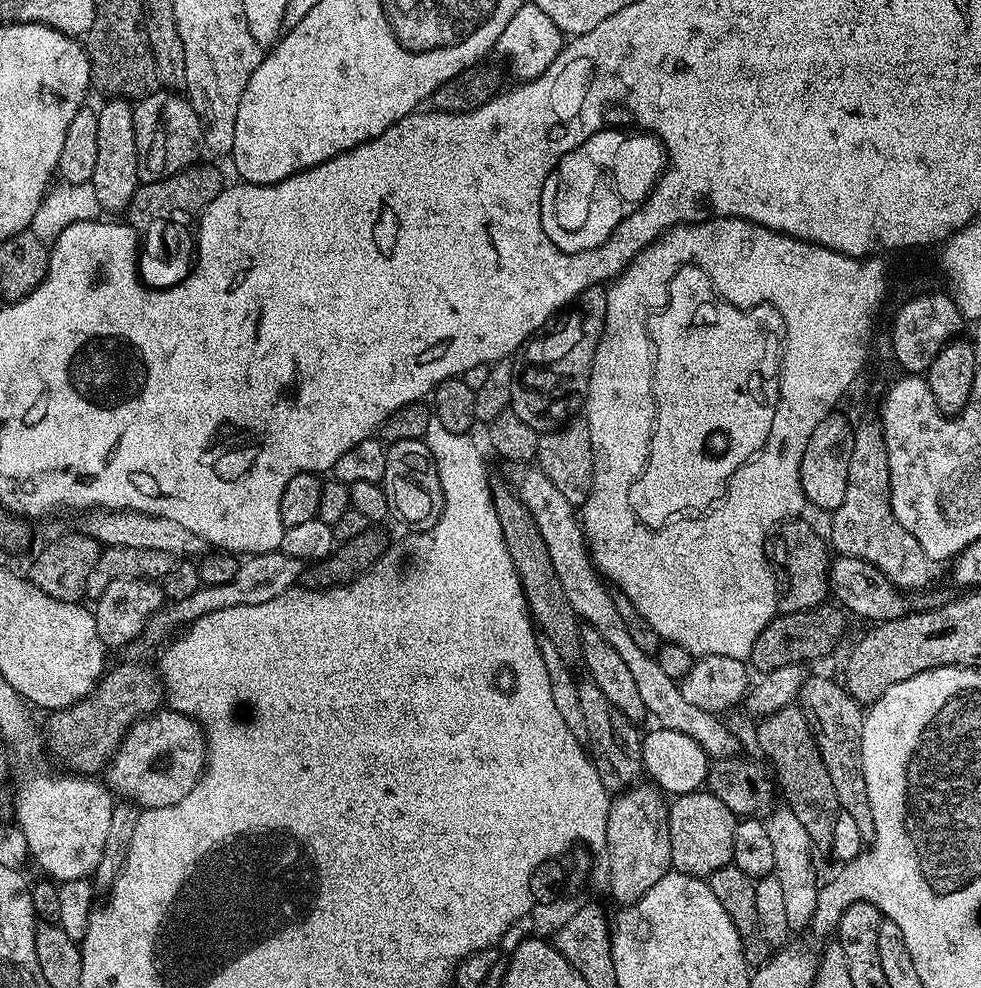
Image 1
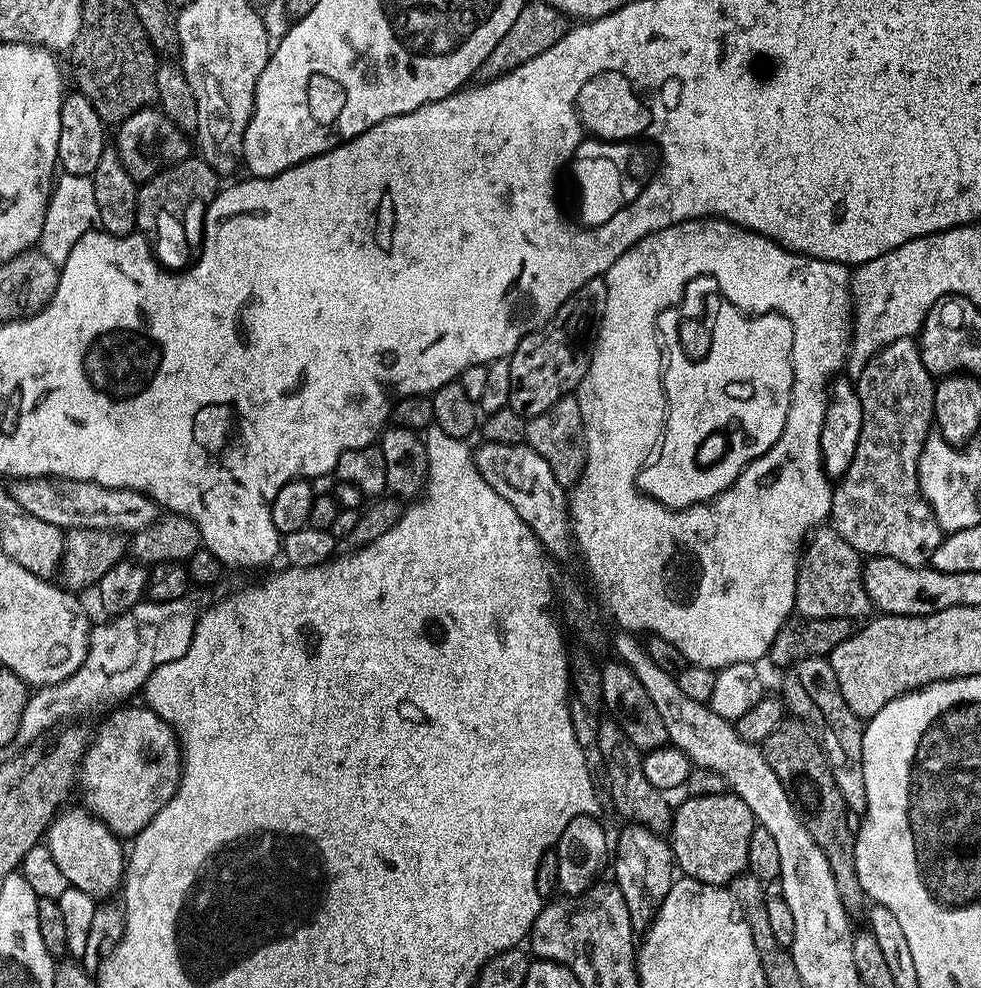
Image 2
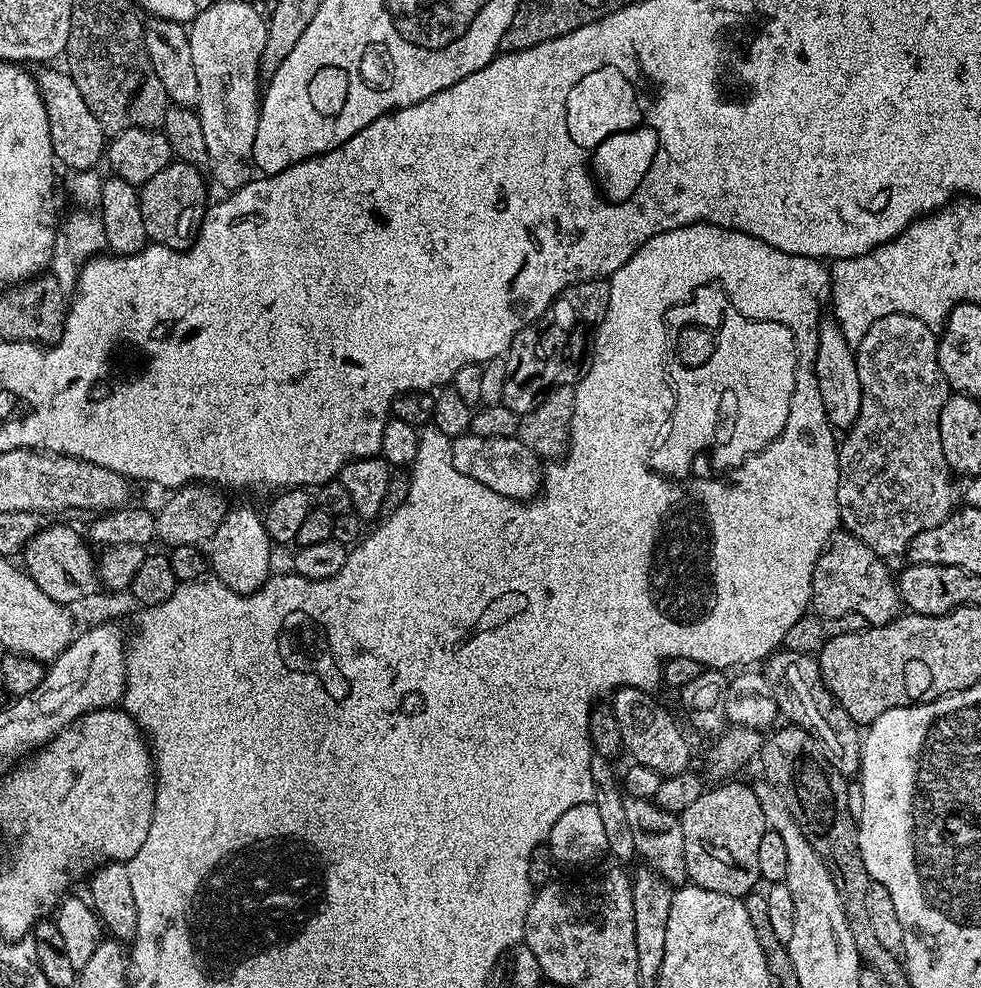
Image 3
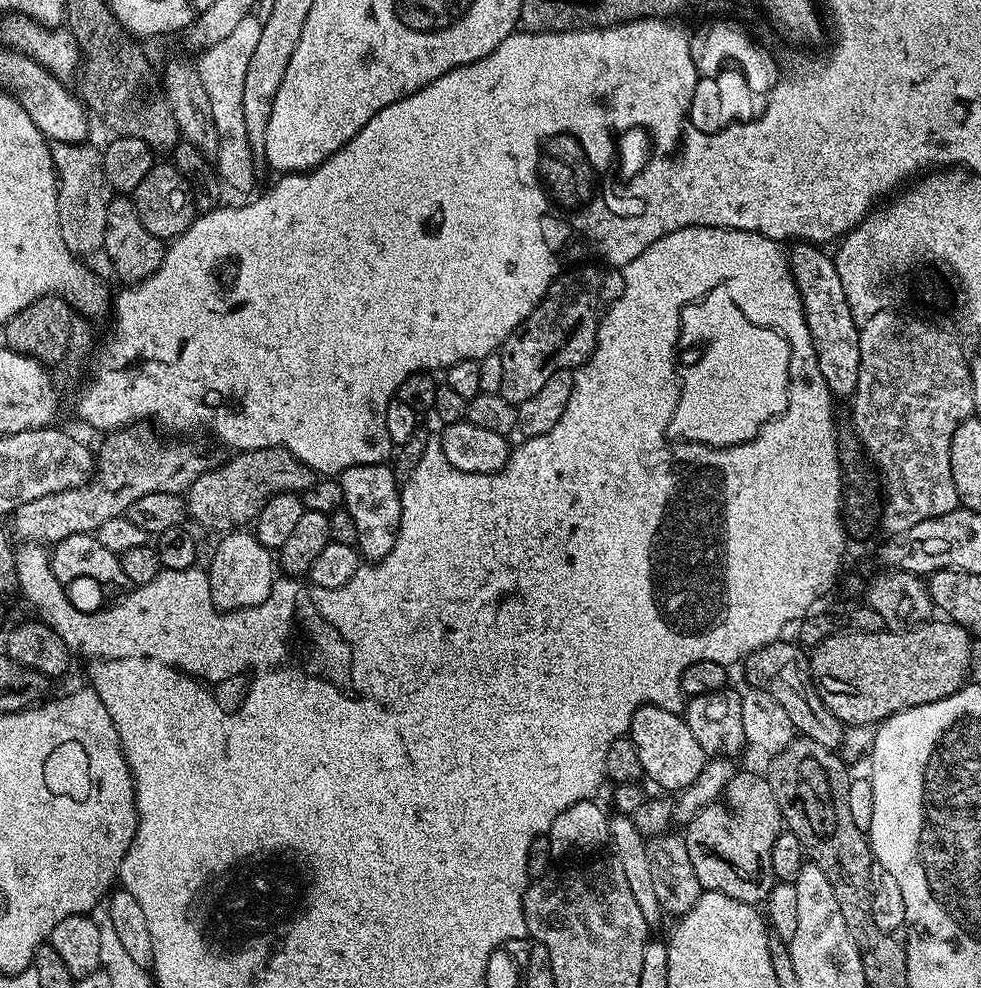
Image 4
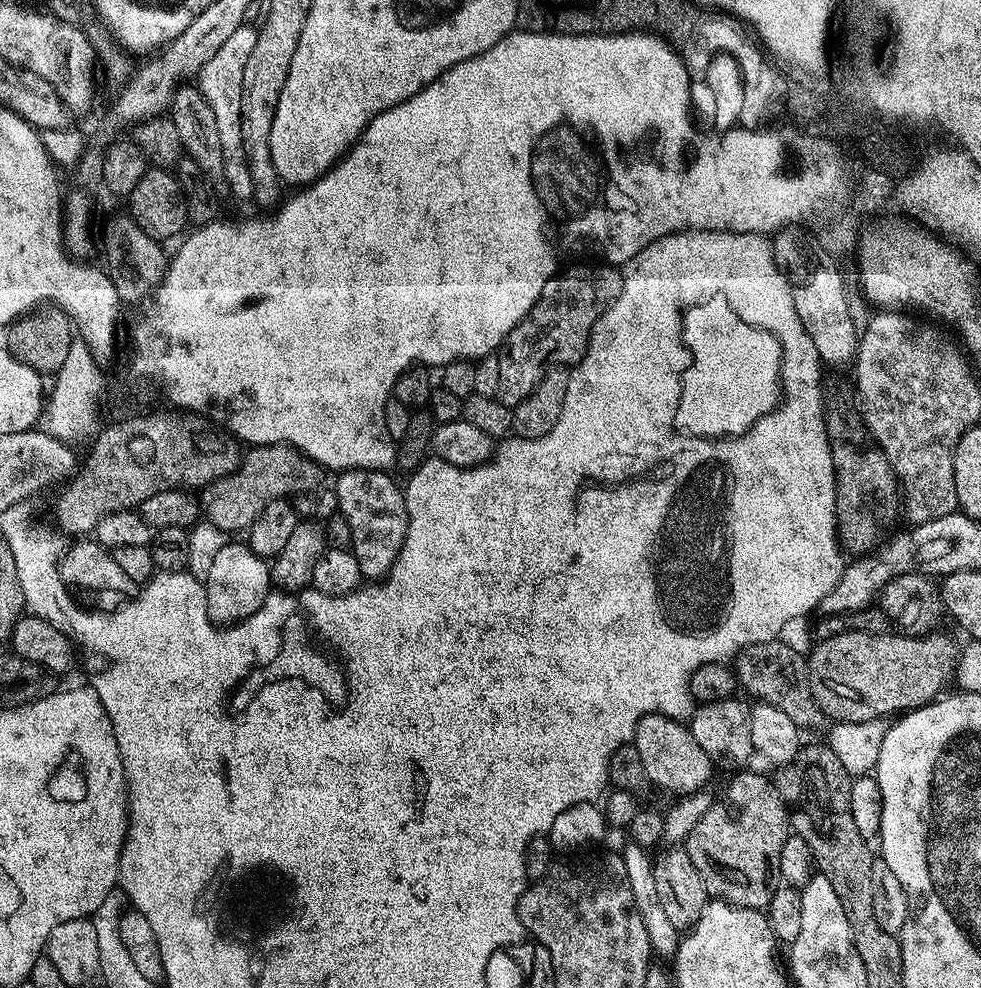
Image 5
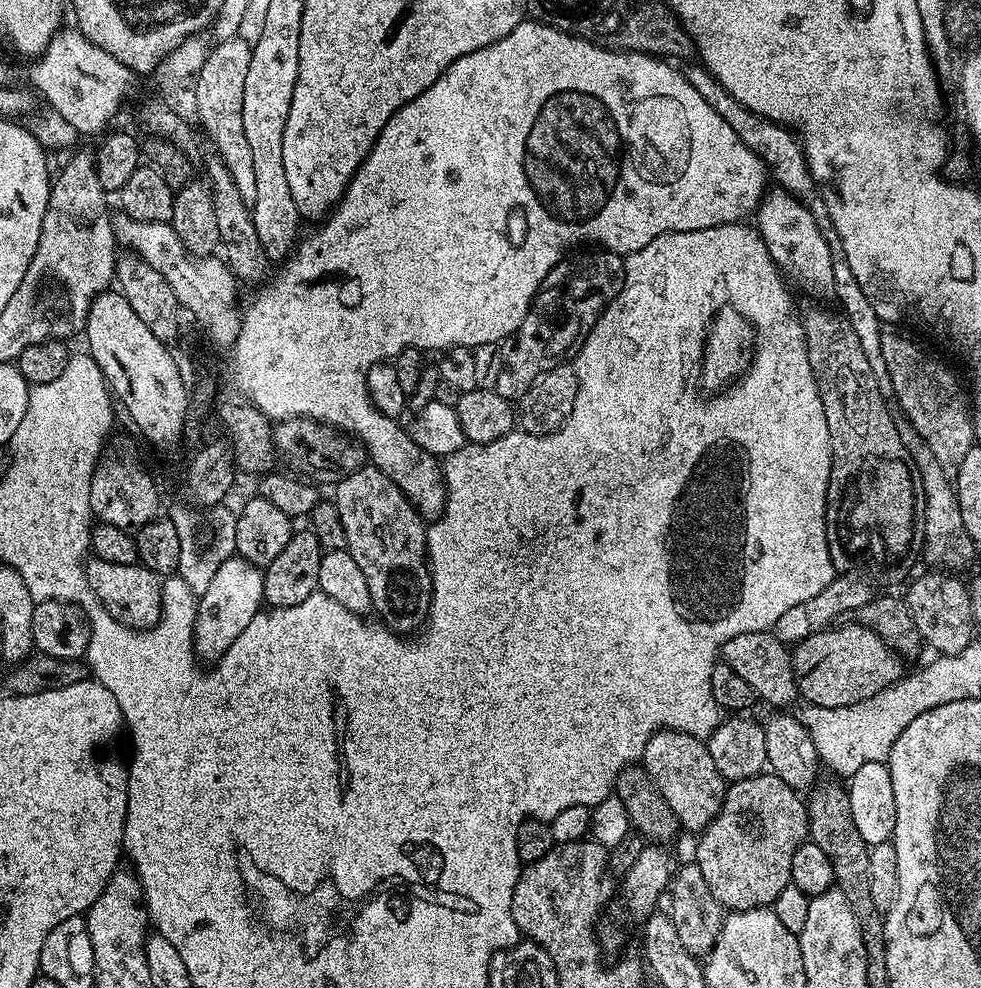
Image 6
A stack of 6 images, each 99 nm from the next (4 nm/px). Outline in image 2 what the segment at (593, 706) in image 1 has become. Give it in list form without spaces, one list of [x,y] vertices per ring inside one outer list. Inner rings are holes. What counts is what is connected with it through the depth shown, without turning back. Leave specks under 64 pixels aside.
[[[611,718],[605,719],[598,730],[598,745],[606,770],[607,799],[612,799],[613,806],[625,816],[625,821],[646,826],[651,832],[667,833],[672,827],[673,805],[668,805],[669,797],[665,793],[646,782],[642,770],[643,755],[634,742],[626,738],[622,726]]]

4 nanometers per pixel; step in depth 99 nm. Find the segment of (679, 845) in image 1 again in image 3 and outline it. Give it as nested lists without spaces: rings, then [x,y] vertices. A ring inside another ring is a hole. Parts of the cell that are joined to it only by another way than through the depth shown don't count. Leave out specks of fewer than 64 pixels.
[[[720,782],[712,786],[716,788],[709,787],[692,805],[686,806],[684,812],[679,813],[679,818],[682,826],[682,843],[686,845],[686,870],[688,871],[689,881],[697,888],[705,888],[706,890],[714,890],[718,894],[743,898],[749,892],[757,891],[758,885],[761,883],[760,870],[758,868],[758,845],[762,843],[762,834],[768,828],[768,823],[762,814],[762,802],[758,798],[755,787],[751,783],[749,785],[732,783],[736,782]]]

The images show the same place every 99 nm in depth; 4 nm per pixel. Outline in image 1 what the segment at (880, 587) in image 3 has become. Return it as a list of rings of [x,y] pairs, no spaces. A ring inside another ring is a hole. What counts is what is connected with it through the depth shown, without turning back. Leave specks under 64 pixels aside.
[[[804,518],[786,520],[775,529],[774,539],[770,544],[770,556],[777,565],[784,564],[784,572],[788,575],[788,589],[785,587],[782,592],[784,612],[806,612],[829,599],[830,555],[828,556],[827,551],[829,552],[829,549],[826,547],[825,537],[823,540]]]

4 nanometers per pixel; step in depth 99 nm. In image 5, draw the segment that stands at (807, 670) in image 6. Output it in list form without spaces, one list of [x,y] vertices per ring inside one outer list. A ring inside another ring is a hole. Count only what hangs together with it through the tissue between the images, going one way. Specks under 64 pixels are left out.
[[[841,630],[835,636],[823,637],[816,642],[820,644],[813,646],[812,653],[807,653],[810,690],[825,717],[845,724],[870,722],[888,718],[891,712],[903,714],[931,704],[945,691],[944,683],[953,679],[954,663],[957,661],[957,653],[952,652],[952,644],[946,637],[941,634],[929,634],[923,638],[907,634],[888,635],[884,632]]]

